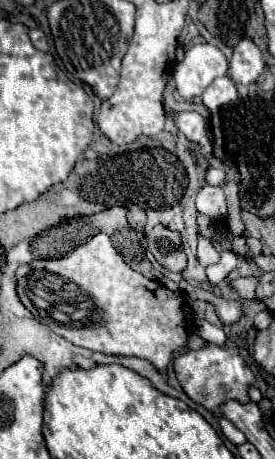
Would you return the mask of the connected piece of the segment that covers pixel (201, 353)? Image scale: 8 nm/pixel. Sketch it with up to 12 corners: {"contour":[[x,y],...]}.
{"contour":[[228,337],[180,351],[182,391],[216,419],[232,399],[250,403],[256,375]]}

